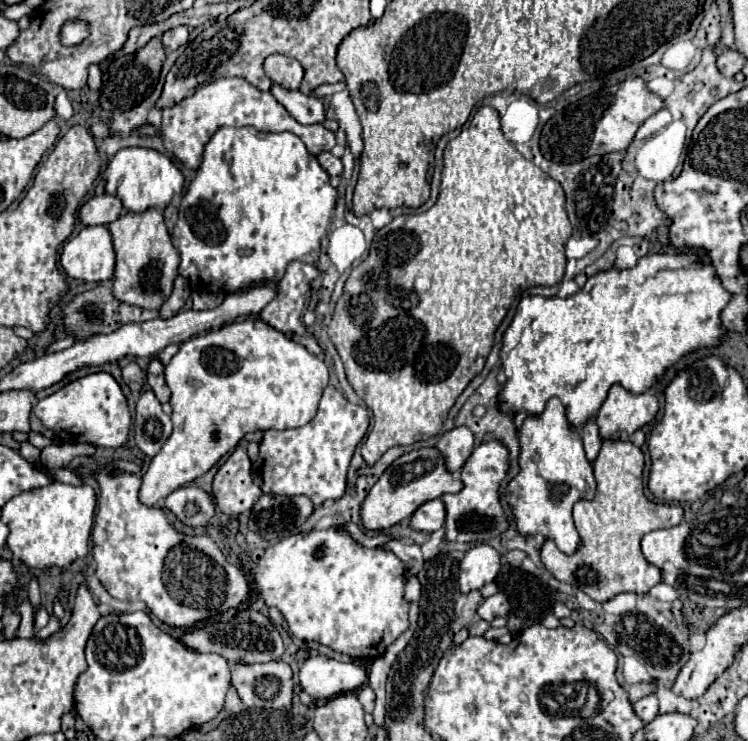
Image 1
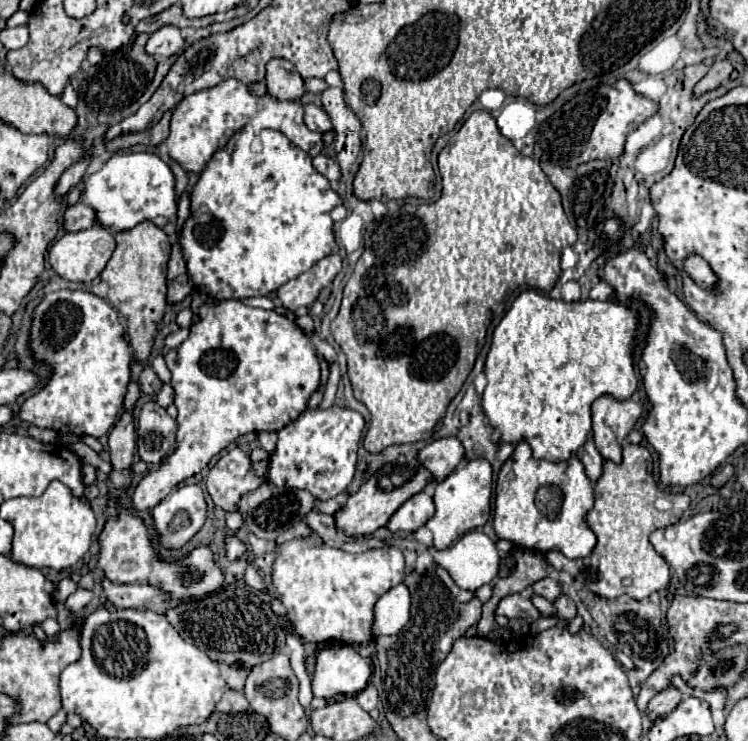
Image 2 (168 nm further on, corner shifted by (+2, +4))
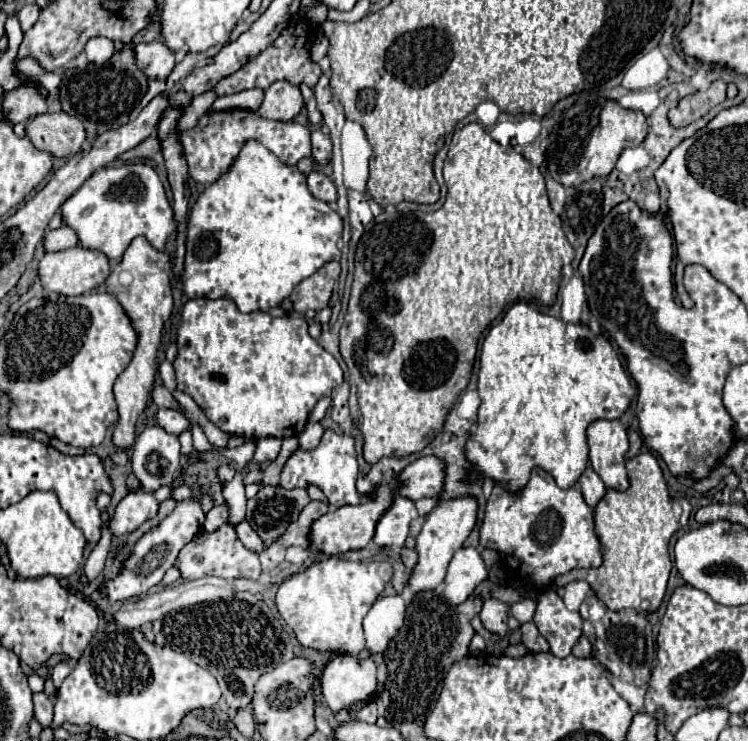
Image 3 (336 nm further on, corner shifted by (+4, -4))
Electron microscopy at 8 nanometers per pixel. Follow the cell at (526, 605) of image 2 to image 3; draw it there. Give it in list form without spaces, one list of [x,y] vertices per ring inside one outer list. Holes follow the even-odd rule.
[[[544,592],[544,596],[538,600],[532,622],[548,640],[554,656],[568,656],[572,644],[576,644],[582,634],[584,620],[578,612],[568,610],[556,592]]]

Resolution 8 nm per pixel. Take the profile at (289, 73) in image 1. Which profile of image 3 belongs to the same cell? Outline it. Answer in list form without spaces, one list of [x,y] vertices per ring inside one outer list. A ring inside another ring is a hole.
[[[278,80],[264,92],[264,102],[258,112],[268,120],[292,120],[302,106],[300,88],[286,80]]]

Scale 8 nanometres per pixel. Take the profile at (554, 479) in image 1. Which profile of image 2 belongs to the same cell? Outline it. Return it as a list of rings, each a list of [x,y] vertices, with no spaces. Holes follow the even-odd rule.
[[[520,442],[500,468],[492,524],[502,540],[542,554],[556,550],[566,558],[576,560],[590,556],[596,546],[596,536],[586,524],[586,514],[592,506],[592,484],[576,456],[560,464],[536,462],[532,448],[526,442]]]

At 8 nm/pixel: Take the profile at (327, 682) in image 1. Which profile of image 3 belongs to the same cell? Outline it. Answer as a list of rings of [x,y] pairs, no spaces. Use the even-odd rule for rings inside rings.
[[[336,654],[324,668],[322,672],[322,696],[324,696],[324,702],[330,706],[330,710],[342,710],[354,702],[362,702],[366,698],[372,696],[372,692],[376,690],[376,666],[374,662],[364,656],[356,658],[356,656],[350,656],[350,654]]]

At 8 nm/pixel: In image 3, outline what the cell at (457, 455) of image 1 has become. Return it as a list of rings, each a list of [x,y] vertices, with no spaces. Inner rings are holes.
[[[422,456],[408,464],[400,476],[398,494],[410,500],[434,498],[442,492],[446,476],[446,464],[438,456]]]

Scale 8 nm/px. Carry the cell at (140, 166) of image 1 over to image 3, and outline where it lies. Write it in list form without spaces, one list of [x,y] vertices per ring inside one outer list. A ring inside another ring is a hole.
[[[144,162],[106,166],[96,170],[64,204],[64,224],[74,228],[84,248],[96,248],[110,260],[120,260],[136,236],[146,236],[150,244],[164,250],[168,236],[176,230],[174,212],[156,170]]]

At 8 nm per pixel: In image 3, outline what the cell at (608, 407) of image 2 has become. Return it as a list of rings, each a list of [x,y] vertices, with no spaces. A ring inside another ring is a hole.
[[[596,420],[588,426],[590,464],[604,480],[606,488],[626,490],[628,474],[624,456],[628,452],[628,432],[620,420]]]

